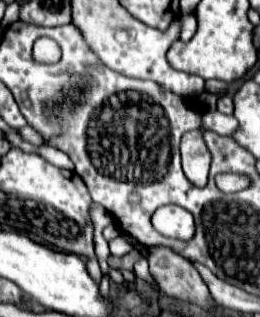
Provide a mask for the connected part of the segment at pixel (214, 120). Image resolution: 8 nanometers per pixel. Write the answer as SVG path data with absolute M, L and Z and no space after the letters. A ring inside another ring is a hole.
M209 112L201 116L201 130L211 130L221 136L227 136L237 130L237 122L233 116L225 116L221 112Z

